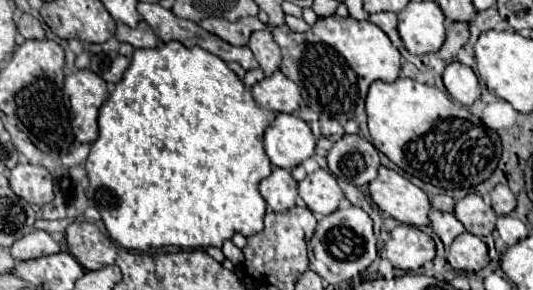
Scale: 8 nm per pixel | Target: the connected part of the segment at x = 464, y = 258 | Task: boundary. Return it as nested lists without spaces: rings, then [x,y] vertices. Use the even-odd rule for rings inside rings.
[[[465,231],[459,237],[455,237],[455,241],[451,243],[447,251],[447,261],[457,271],[465,271],[465,273],[481,271],[489,263],[487,245],[477,235]]]

